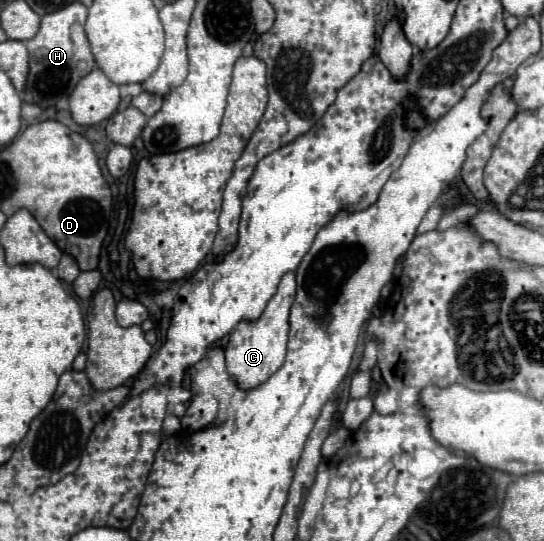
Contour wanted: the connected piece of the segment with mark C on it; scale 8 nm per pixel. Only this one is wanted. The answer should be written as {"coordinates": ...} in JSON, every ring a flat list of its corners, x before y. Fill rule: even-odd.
{"coordinates":[[286,272,280,280,278,292,270,298,270,302,264,308,262,316,254,322,242,320,232,330,228,346,226,346,226,368,228,368,228,374,238,382,240,388,260,386,284,364,288,330,290,330,288,314,290,314,290,306,294,302,294,296,296,296,296,274]]}

